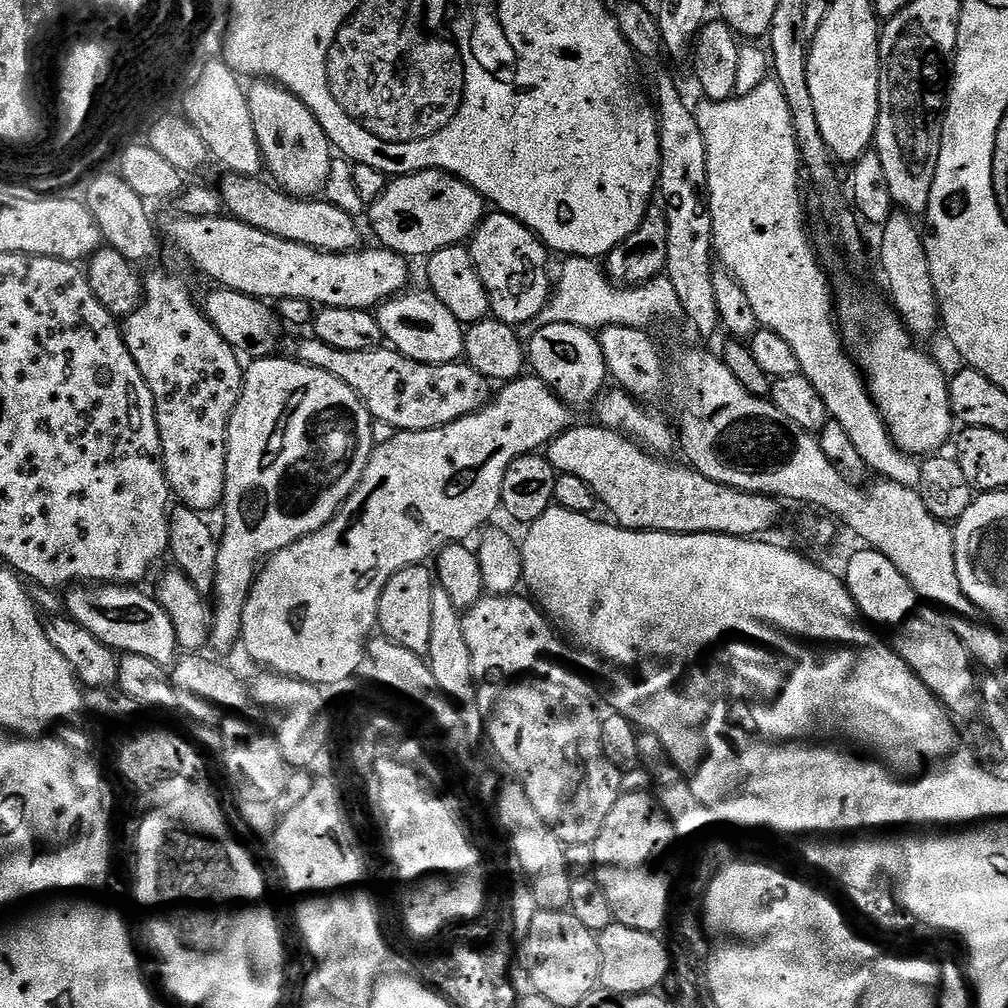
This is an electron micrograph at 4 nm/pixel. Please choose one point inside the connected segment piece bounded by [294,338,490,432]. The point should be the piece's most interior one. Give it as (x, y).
(410, 396)

